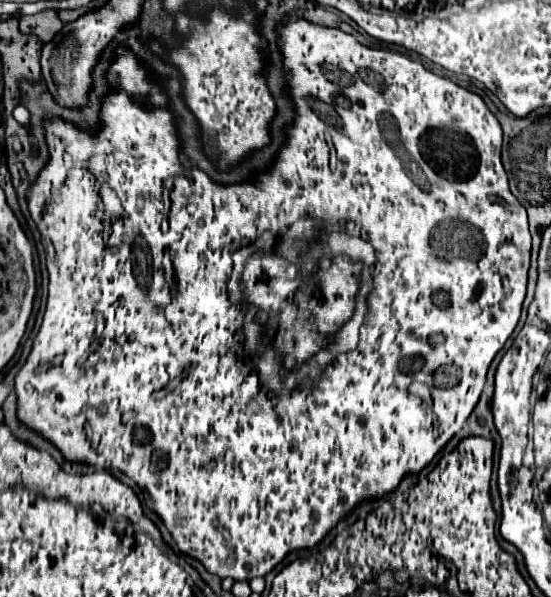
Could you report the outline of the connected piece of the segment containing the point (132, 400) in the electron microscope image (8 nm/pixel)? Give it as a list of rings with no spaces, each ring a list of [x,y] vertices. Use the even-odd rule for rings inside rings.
[[[304,19],[286,23],[280,29],[280,43],[278,45],[280,45],[282,55],[284,55],[286,75],[288,75],[288,81],[292,85],[294,103],[298,107],[298,119],[288,129],[288,141],[280,149],[280,153],[276,157],[274,169],[270,173],[264,173],[258,179],[256,185],[216,185],[216,183],[210,183],[210,177],[206,173],[198,171],[198,169],[192,171],[192,175],[190,175],[192,179],[179,175],[179,171],[183,171],[184,167],[179,161],[180,143],[176,139],[176,135],[174,135],[172,115],[166,109],[160,109],[162,103],[166,101],[166,95],[160,91],[160,87],[156,83],[146,79],[146,73],[142,71],[142,65],[134,57],[134,53],[128,51],[124,45],[118,45],[116,47],[116,61],[110,67],[110,83],[116,87],[116,93],[106,97],[106,99],[102,99],[102,111],[100,111],[102,131],[96,137],[90,137],[86,131],[76,131],[72,125],[68,125],[68,123],[64,123],[60,119],[54,119],[54,121],[46,123],[49,160],[46,167],[42,169],[42,173],[38,175],[38,181],[30,187],[30,193],[28,193],[30,213],[32,213],[32,219],[36,221],[36,225],[38,225],[38,229],[42,233],[44,245],[52,247],[50,237],[48,237],[50,233],[66,233],[66,243],[70,245],[70,251],[76,253],[76,267],[84,267],[84,269],[76,269],[76,283],[86,287],[86,303],[88,303],[88,307],[92,309],[92,302],[99,303],[102,301],[102,295],[134,295],[134,311],[130,309],[128,315],[132,315],[130,319],[138,319],[142,323],[142,331],[140,333],[134,331],[132,335],[126,335],[124,341],[120,341],[120,321],[116,323],[118,327],[114,327],[112,335],[108,335],[108,337],[112,337],[118,343],[118,347],[114,343],[114,347],[106,349],[106,351],[108,353],[114,351],[112,359],[120,357],[120,363],[114,365],[114,361],[108,357],[104,361],[104,365],[108,369],[100,368],[100,371],[110,371],[108,375],[104,375],[104,379],[96,373],[98,371],[98,367],[96,367],[98,361],[88,361],[87,359],[84,364],[86,368],[82,367],[80,369],[80,367],[77,367],[76,359],[72,359],[72,349],[69,348],[67,353],[54,355],[54,353],[48,351],[50,345],[36,343],[32,353],[30,353],[30,357],[28,357],[28,361],[26,361],[26,365],[16,375],[18,417],[20,417],[20,421],[24,421],[28,427],[36,429],[48,441],[52,441],[64,453],[64,457],[70,459],[70,461],[84,461],[84,463],[90,463],[90,465],[98,465],[102,469],[118,469],[118,471],[126,473],[134,483],[138,483],[140,487],[144,487],[152,495],[154,511],[162,517],[166,529],[172,533],[172,537],[174,537],[174,541],[176,541],[180,551],[184,551],[184,553],[196,557],[198,561],[202,561],[204,567],[210,573],[220,575],[222,579],[224,577],[232,577],[236,581],[250,581],[252,577],[264,577],[272,567],[276,567],[284,559],[286,553],[290,553],[294,549],[314,547],[360,501],[382,497],[382,495],[394,491],[406,473],[418,473],[422,467],[426,467],[436,457],[436,453],[448,443],[448,439],[462,429],[464,421],[468,419],[468,415],[472,413],[474,405],[480,399],[480,393],[482,393],[484,383],[486,383],[486,371],[488,371],[492,359],[504,347],[504,343],[510,339],[510,335],[514,333],[514,329],[518,325],[520,311],[522,311],[522,301],[526,297],[528,269],[530,269],[530,251],[532,251],[532,235],[530,235],[530,227],[528,227],[528,213],[520,205],[520,201],[510,193],[508,175],[506,175],[506,171],[502,167],[502,159],[500,159],[502,129],[498,125],[498,119],[490,113],[490,109],[482,101],[482,97],[478,97],[476,93],[456,85],[454,81],[446,79],[446,77],[440,77],[440,75],[424,69],[422,63],[416,63],[416,61],[412,61],[412,59],[408,59],[408,57],[404,57],[400,53],[364,47],[352,35],[348,35],[348,33],[344,33],[340,29],[320,27],[320,25],[308,23]],[[146,101],[154,103],[152,111],[146,111],[144,105],[140,105],[140,103],[146,103]],[[82,145],[98,145],[100,149],[112,151],[112,153],[106,153],[106,155],[114,157],[114,161],[118,161],[118,166],[111,166],[111,172],[107,172],[107,175],[94,175],[88,167],[83,167],[82,165],[72,168],[65,166],[66,163],[62,160],[62,157],[66,157],[66,147],[68,147],[68,153],[72,151],[72,147],[78,149],[78,153],[86,153],[86,151],[80,151]],[[63,176],[65,181],[62,181],[62,185],[56,187],[55,194],[51,183],[53,181],[52,177]],[[167,179],[174,179],[175,182],[174,191],[172,191],[172,211],[170,211],[169,230],[166,233],[162,231],[162,221],[166,219],[166,213],[144,213],[142,211],[142,225],[140,227],[128,227],[128,221],[132,221],[132,219],[126,219],[126,221],[120,219],[120,223],[112,221],[112,225],[108,227],[108,235],[110,235],[108,237],[108,245],[118,249],[118,257],[108,267],[108,271],[104,271],[106,269],[106,261],[110,261],[110,251],[108,251],[106,240],[100,235],[102,233],[100,215],[104,215],[104,203],[102,203],[100,187],[102,187],[103,183],[112,186],[121,202],[124,215],[128,215],[128,211],[134,209],[136,201],[138,203],[142,201],[143,193],[151,198],[152,201],[158,201],[158,205],[162,205],[163,208],[163,191],[165,191],[163,182]],[[321,227],[324,235],[330,235],[330,231],[334,227],[334,236],[329,236],[330,244],[324,247],[324,249],[322,247],[312,248],[312,257],[317,261],[323,254],[332,254],[334,256],[334,253],[340,252],[353,253],[353,262],[364,265],[360,281],[361,299],[358,299],[358,307],[355,307],[351,319],[333,335],[336,341],[334,348],[325,347],[321,349],[297,373],[291,373],[290,379],[288,377],[285,384],[277,391],[277,382],[273,383],[273,387],[269,385],[269,367],[277,367],[277,359],[279,359],[274,349],[275,332],[271,336],[268,335],[267,330],[260,323],[255,321],[252,316],[248,316],[248,321],[245,324],[247,347],[244,349],[244,321],[246,321],[246,313],[242,313],[242,309],[238,309],[237,270],[243,270],[245,259],[249,258],[253,252],[268,253],[272,245],[272,237],[276,241],[276,239],[284,237],[286,233],[288,234],[284,238],[281,252],[288,261],[295,260],[298,252],[297,247],[299,249],[308,249],[306,240],[311,237],[311,231],[321,230]],[[342,233],[366,235],[368,239]],[[154,237],[166,237],[168,245],[164,247],[164,254],[167,247],[170,247],[172,263],[174,263],[176,275],[178,275],[178,283],[180,283],[180,291],[182,291],[182,295],[173,296],[173,299],[169,301],[171,305],[166,305],[166,307],[162,305],[160,293],[152,291],[152,281],[156,281],[158,269],[150,267],[148,261],[142,259],[142,257],[150,255],[150,247],[152,247]],[[438,291],[444,291],[444,309],[438,307],[434,303],[434,299],[432,299],[432,297],[436,297]],[[146,307],[160,307],[159,311],[165,315],[162,315],[162,319],[158,319],[158,323],[144,323],[144,317],[140,319],[140,313],[150,311]],[[252,346],[262,348],[264,352],[264,357],[256,365],[254,365],[254,357],[258,357],[258,353],[254,353],[254,351],[246,353],[249,351],[249,347]],[[100,404],[102,404],[102,407],[106,407],[107,411],[97,409]]]

